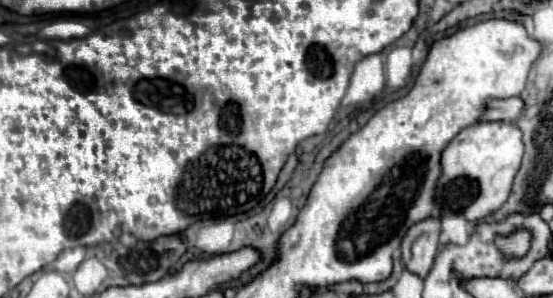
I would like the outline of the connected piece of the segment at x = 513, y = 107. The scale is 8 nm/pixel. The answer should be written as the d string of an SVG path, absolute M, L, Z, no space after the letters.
M519 96L505 98L505 100L493 100L493 102L489 102L489 106L487 106L481 120L489 120L489 122L507 120L507 122L511 122L511 120L519 118L523 108L525 108L525 102Z

